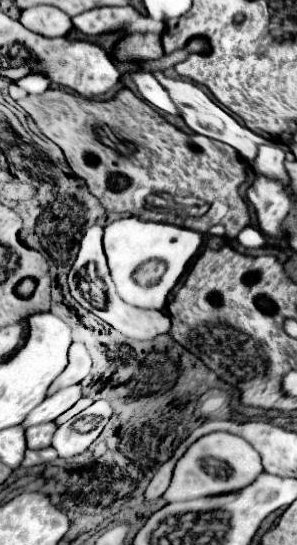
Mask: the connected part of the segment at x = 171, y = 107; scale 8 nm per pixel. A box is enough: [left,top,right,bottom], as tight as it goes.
[132,70,180,116]

